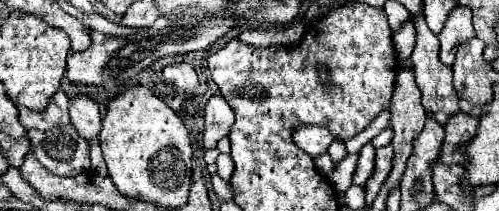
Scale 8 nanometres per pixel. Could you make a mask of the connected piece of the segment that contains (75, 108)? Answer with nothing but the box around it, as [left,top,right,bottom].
[70,96,100,142]

